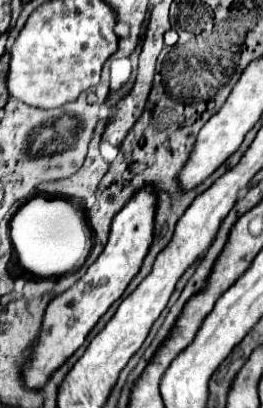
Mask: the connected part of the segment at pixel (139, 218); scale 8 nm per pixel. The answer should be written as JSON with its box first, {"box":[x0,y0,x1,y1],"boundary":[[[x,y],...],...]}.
{"box":[23,186,157,390],"boundary":[[[153,186],[139,188],[131,200],[121,208],[111,224],[109,242],[103,248],[101,256],[91,264],[87,274],[75,282],[67,292],[57,296],[45,312],[43,330],[37,340],[37,346],[33,348],[33,354],[29,358],[29,364],[25,364],[23,378],[27,380],[27,388],[35,390],[41,388],[51,376],[53,370],[57,370],[85,340],[85,336],[91,332],[91,328],[97,324],[97,320],[109,310],[109,306],[125,292],[129,282],[137,276],[141,270],[143,258],[149,252],[149,246],[153,242],[153,228],[155,228],[155,210],[157,210],[157,192]]]}

